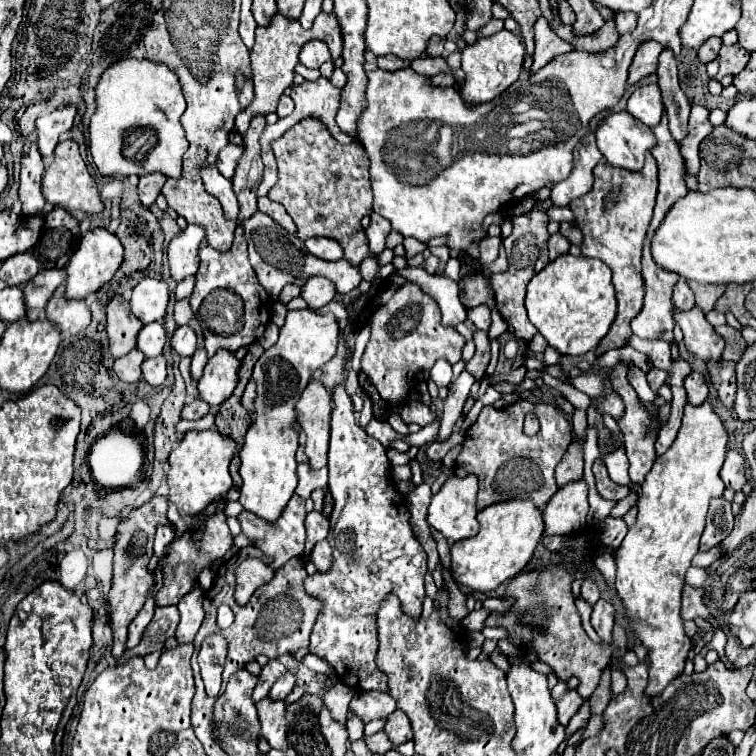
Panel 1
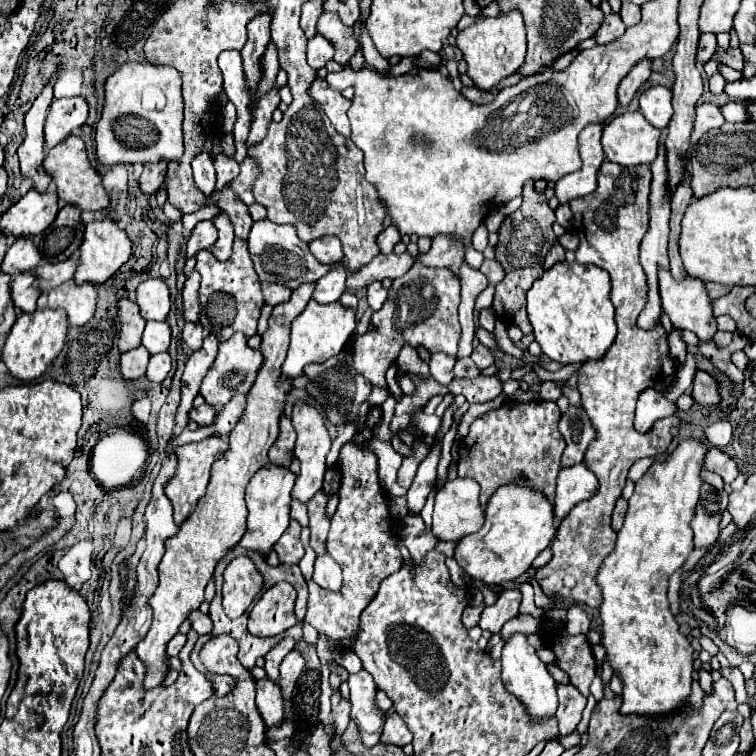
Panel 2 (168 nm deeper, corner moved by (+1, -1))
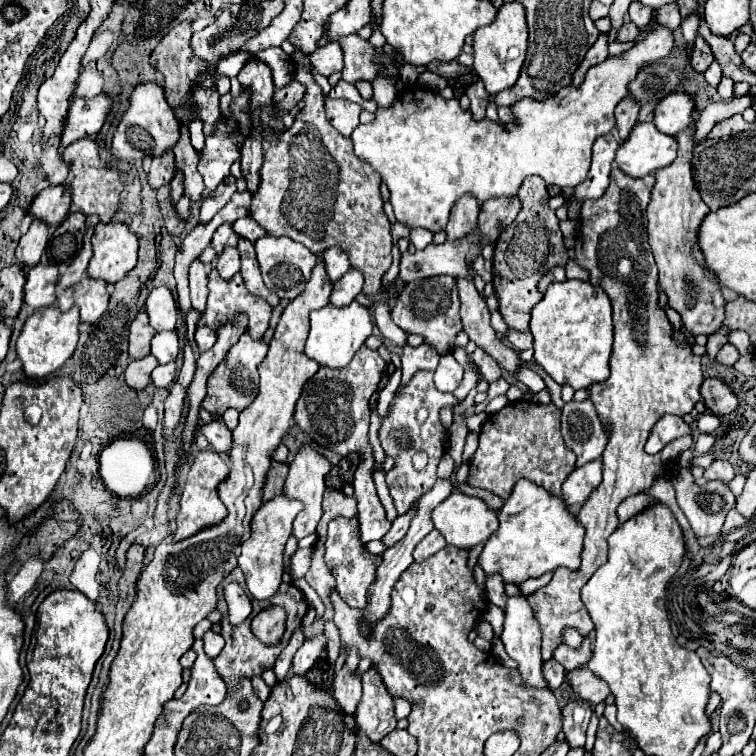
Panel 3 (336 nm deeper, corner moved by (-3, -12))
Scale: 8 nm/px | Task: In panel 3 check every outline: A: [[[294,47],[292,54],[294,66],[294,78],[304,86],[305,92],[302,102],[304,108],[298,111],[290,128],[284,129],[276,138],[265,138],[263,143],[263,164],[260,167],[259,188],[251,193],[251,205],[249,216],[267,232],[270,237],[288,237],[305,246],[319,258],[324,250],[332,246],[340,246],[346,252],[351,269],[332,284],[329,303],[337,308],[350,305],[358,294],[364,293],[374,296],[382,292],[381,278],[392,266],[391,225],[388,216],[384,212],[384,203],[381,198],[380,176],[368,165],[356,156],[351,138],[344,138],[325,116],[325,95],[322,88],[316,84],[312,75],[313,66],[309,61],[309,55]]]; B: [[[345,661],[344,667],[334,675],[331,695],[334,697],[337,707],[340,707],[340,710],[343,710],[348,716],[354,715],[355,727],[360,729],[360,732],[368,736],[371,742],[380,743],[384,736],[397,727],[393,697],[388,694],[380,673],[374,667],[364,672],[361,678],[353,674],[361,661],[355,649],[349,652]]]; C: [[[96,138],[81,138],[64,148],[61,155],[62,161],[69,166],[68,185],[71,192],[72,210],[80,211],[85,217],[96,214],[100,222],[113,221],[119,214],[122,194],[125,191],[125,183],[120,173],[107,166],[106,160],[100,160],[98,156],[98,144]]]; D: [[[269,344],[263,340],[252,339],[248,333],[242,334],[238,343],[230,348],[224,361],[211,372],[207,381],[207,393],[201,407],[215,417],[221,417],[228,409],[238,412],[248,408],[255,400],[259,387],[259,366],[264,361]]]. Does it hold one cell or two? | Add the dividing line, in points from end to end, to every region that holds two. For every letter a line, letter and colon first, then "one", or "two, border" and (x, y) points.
A: two, border (351, 268), (354, 267), (363, 276), (361, 292)
B: two, border (360, 678), (361, 695), (353, 714)
C: one
D: one

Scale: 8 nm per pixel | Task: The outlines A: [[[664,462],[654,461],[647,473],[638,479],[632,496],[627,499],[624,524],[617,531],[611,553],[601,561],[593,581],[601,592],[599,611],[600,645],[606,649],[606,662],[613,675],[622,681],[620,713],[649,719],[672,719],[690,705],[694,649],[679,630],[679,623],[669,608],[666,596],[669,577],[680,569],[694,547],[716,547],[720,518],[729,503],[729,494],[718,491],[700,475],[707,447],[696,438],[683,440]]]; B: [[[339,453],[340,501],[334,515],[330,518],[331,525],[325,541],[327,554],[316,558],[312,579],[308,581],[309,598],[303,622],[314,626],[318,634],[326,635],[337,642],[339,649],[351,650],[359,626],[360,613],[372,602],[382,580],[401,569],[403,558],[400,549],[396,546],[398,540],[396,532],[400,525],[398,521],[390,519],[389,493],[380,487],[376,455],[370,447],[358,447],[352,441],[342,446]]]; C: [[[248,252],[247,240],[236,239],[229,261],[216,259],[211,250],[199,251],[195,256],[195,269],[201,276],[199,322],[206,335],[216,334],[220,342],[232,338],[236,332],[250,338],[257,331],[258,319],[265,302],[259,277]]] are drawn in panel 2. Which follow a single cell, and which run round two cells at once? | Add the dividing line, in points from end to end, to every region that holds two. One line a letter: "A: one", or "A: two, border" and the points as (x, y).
A: two, border (703, 481), (700, 485), (699, 498), (694, 507), (693, 517), (690, 522), (694, 546)
B: two, border (326, 554), (339, 566), (341, 576), (340, 587), (333, 591), (322, 588), (311, 580)
C: one

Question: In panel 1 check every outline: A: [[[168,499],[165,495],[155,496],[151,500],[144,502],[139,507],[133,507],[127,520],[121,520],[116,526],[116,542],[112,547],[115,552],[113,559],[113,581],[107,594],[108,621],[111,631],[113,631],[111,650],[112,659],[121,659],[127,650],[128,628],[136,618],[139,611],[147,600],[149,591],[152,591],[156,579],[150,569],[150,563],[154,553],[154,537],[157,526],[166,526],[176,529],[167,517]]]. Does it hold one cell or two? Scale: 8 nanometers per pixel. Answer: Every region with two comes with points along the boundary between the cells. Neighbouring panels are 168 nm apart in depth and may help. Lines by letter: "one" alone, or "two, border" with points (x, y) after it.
A: one

